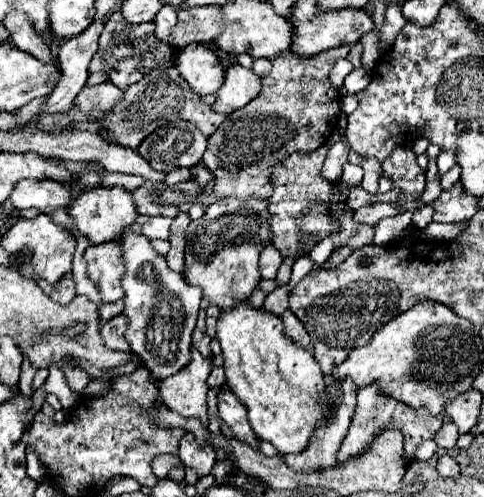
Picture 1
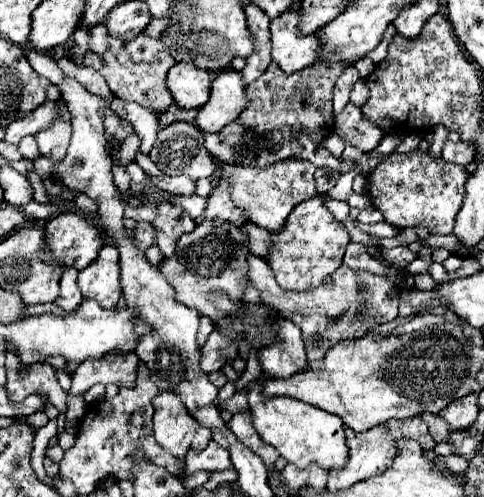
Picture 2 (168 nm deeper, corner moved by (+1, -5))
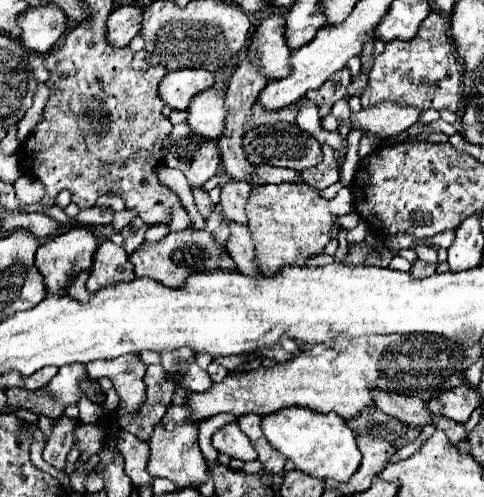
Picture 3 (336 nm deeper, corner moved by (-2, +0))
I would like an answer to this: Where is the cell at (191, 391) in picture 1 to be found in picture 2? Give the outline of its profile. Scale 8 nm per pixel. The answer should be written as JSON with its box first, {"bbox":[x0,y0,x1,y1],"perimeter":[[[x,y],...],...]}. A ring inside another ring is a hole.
{"bbox":[152,392,212,460],"perimeter":[[[160,392],[152,400],[154,404],[154,438],[170,454],[184,460],[188,448],[202,450],[212,438],[212,432],[200,426],[184,408],[182,400],[174,392]]]}

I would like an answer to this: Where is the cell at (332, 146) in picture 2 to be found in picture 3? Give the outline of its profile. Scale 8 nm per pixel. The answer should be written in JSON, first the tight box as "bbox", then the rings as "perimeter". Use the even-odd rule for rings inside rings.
{"bbox":[301,145,339,191],"perimeter":[[[323,145],[323,161],[317,167],[311,167],[308,170],[303,170],[301,177],[307,185],[311,185],[313,189],[321,191],[333,183],[339,181],[339,169],[335,163],[334,151],[329,145]]]}

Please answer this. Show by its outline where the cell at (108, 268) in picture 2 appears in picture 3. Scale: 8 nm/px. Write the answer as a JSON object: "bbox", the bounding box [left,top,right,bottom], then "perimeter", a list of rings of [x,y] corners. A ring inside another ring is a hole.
{"bbox":[87,241,135,293],"perimeter":[[[103,241],[93,255],[93,269],[87,281],[89,293],[95,293],[109,283],[129,279],[135,279],[135,273],[131,269],[129,255],[125,253],[125,249],[111,241]]]}

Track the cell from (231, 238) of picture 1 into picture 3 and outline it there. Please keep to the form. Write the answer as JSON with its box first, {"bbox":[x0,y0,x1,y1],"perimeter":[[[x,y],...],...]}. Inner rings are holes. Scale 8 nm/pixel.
{"bbox":[129,227,223,287],"perimeter":[[[189,227],[169,233],[159,243],[143,243],[133,255],[129,255],[129,261],[133,263],[135,277],[149,277],[167,287],[179,287],[189,275],[193,275],[193,271],[211,271],[213,267],[219,267],[217,259],[221,249],[223,247],[217,247],[217,241],[207,231],[193,231]]]}

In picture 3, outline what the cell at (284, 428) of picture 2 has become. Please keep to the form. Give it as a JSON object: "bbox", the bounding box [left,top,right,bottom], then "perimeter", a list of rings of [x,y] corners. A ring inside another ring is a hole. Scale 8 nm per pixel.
{"bbox":[263,407,361,481],"perimeter":[[[287,407],[285,411],[265,415],[263,431],[269,443],[287,459],[291,459],[299,471],[317,479],[349,481],[361,465],[361,453],[355,443],[355,433],[337,413],[317,415],[317,411],[305,411],[305,407]]]}

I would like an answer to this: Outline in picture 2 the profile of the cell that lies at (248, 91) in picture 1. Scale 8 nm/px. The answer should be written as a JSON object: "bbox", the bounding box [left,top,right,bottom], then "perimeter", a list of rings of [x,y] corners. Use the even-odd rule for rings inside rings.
{"bbox":[196,70,250,132],"perimeter":[[[224,70],[212,82],[210,100],[200,108],[196,116],[198,128],[206,132],[218,132],[226,124],[234,122],[248,104],[250,100],[242,74],[236,70]]]}

